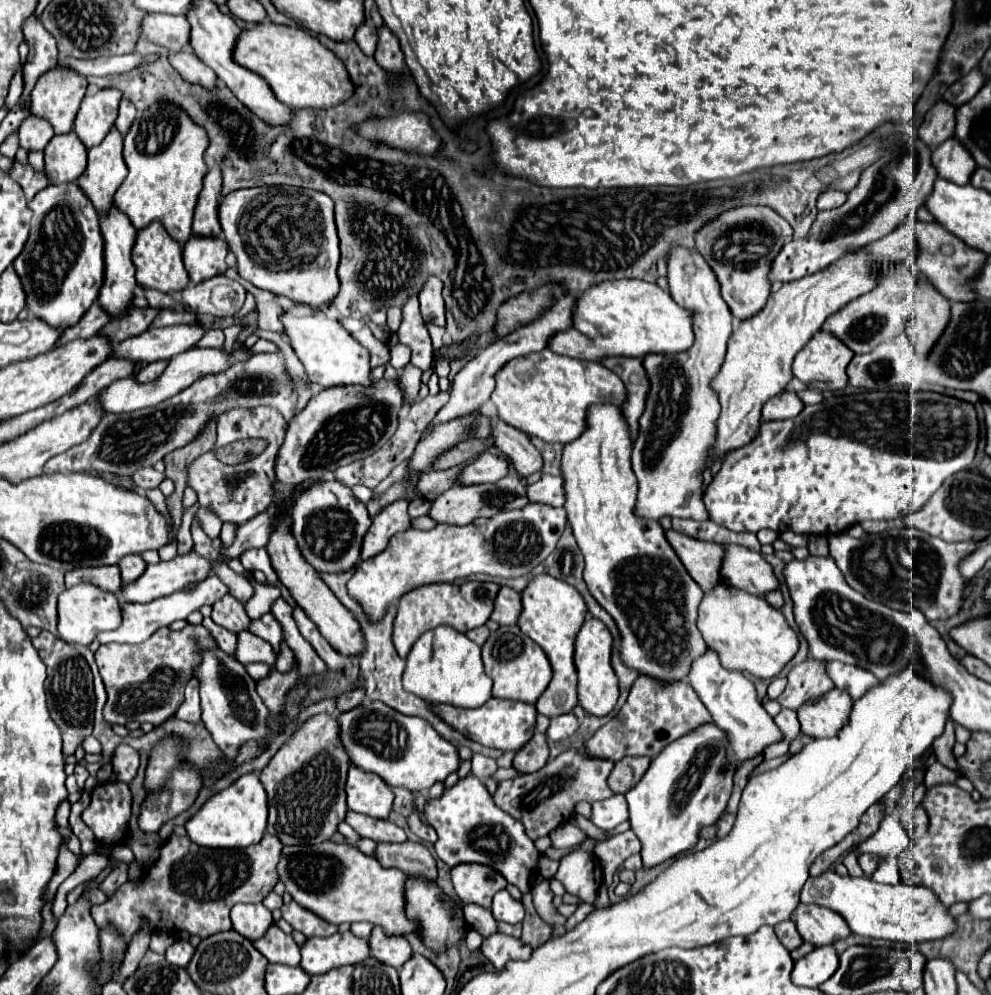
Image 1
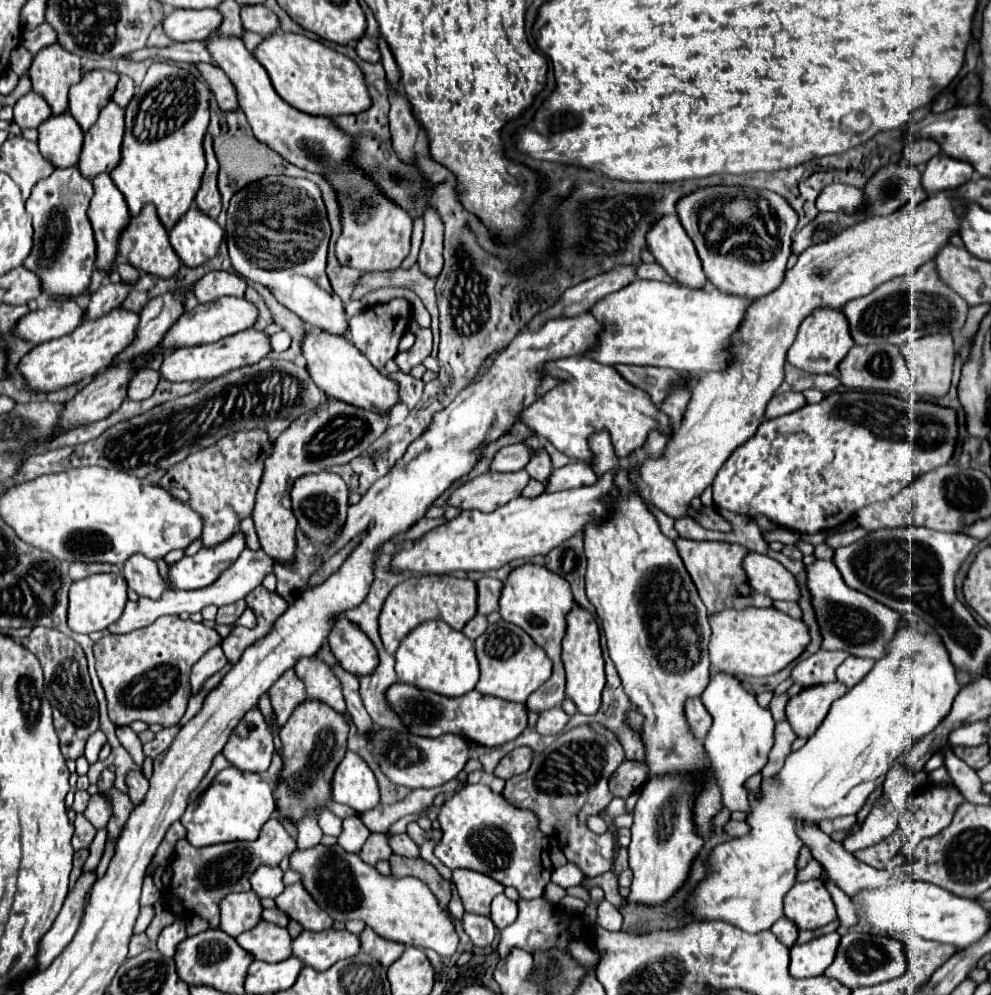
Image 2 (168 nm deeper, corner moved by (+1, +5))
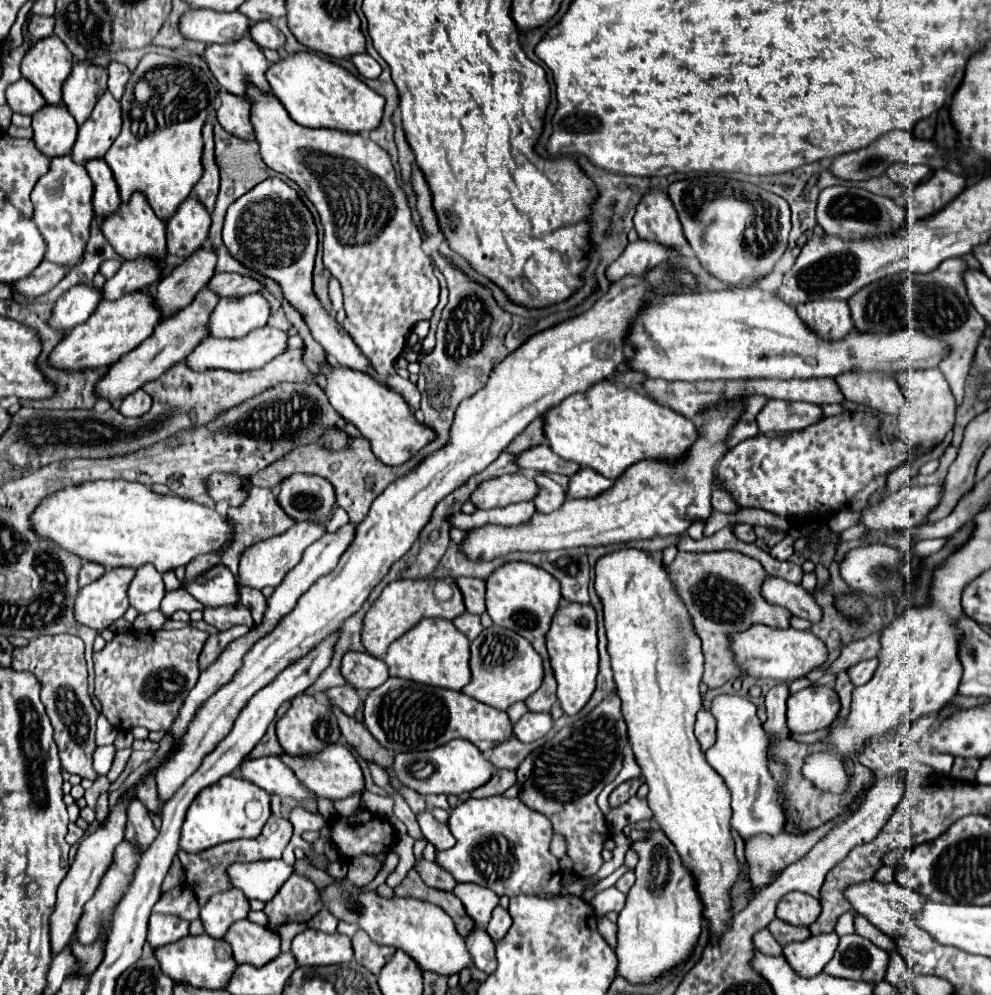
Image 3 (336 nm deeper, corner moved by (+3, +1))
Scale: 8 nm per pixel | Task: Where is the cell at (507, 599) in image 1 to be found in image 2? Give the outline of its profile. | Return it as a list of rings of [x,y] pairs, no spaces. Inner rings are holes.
[[[482,577],[476,581],[476,589],[478,589],[478,613],[488,615],[492,611],[498,611],[498,593],[502,589],[502,581]]]

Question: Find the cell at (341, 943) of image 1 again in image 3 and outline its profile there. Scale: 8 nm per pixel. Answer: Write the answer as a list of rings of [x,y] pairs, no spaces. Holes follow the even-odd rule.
[[[306,929],[304,933],[296,935],[292,941],[292,953],[298,965],[304,967],[348,963],[354,957],[350,937],[342,933],[328,935],[316,929]]]

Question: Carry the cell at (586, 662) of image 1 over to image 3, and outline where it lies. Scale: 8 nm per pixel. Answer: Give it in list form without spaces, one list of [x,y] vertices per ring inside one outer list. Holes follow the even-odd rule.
[[[580,603],[562,605],[552,619],[546,645],[554,677],[558,681],[558,701],[566,715],[576,715],[590,701],[596,689],[598,639],[596,639],[596,611],[592,609],[592,605],[580,605]]]

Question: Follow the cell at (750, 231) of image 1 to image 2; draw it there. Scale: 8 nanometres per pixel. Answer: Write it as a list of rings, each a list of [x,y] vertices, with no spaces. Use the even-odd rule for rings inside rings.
[[[716,185],[698,189],[676,203],[678,219],[686,229],[688,237],[692,239],[698,257],[702,261],[702,269],[706,277],[724,293],[734,293],[742,297],[764,297],[774,291],[786,273],[786,263],[792,253],[792,233],[798,223],[796,211],[790,203],[768,189],[754,189],[754,187],[738,187],[738,185]]]

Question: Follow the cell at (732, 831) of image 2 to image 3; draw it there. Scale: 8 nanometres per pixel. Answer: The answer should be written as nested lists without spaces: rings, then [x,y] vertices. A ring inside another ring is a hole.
[[[836,819],[816,827],[808,835],[752,835],[746,839],[746,861],[750,869],[750,881],[754,887],[768,885],[772,881],[774,871],[782,871],[784,867],[798,861],[814,843],[818,843],[832,827],[836,827]]]

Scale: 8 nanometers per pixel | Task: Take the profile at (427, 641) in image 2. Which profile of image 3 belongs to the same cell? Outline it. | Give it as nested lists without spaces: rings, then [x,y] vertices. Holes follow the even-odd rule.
[[[424,619],[412,631],[404,633],[396,639],[386,653],[386,665],[390,677],[404,677],[408,681],[416,681],[422,685],[436,685],[442,689],[462,691],[468,681],[472,681],[470,673],[470,641],[446,619]]]

